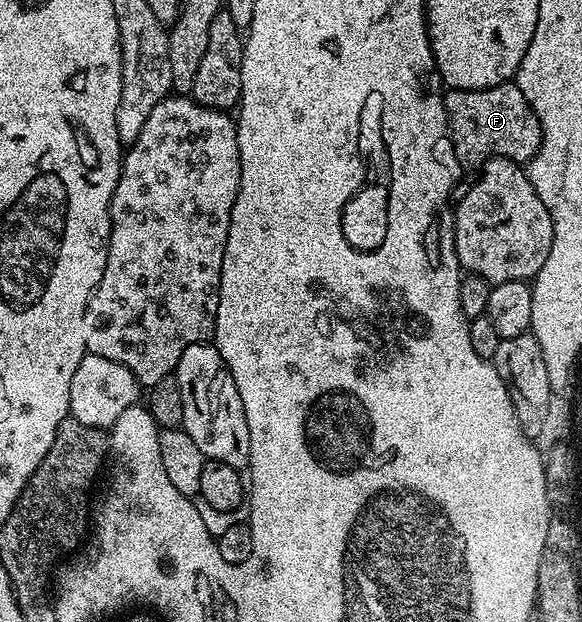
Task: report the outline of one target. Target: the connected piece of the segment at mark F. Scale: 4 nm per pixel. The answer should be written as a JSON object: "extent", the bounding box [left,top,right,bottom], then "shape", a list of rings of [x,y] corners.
{"extent":[445,81,541,167],"shape":[[[513,81],[486,89],[449,89],[445,93],[449,113],[449,137],[463,167],[484,166],[492,157],[528,163],[541,146],[541,124],[523,91]]]}

